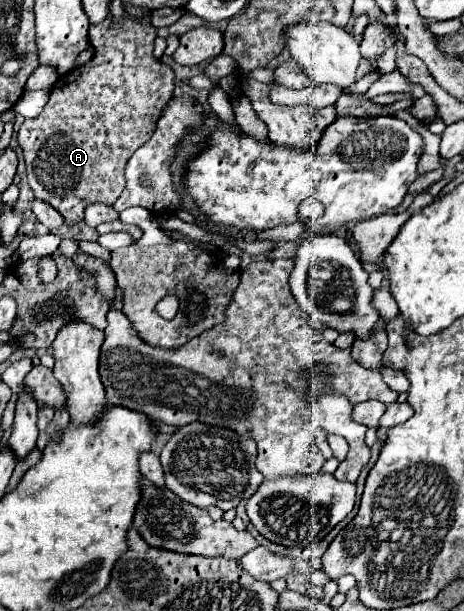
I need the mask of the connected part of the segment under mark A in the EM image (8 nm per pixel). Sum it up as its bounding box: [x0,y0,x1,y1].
[18,17,174,225]

